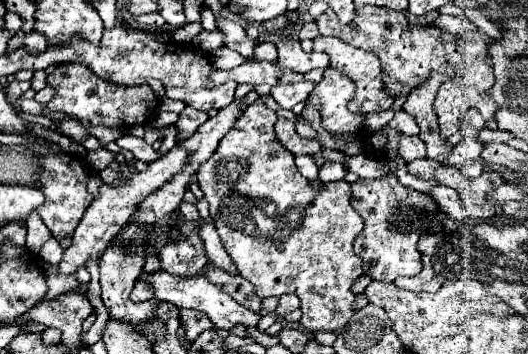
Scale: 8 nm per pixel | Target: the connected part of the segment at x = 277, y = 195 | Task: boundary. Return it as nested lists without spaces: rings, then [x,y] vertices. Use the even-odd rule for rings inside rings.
[[[258,98],[254,104],[248,104],[244,114],[232,126],[230,134],[222,138],[218,154],[198,168],[196,178],[200,190],[210,202],[210,220],[214,222],[238,274],[252,282],[262,298],[296,294],[302,310],[300,324],[308,332],[338,332],[356,312],[356,296],[352,286],[364,274],[364,270],[362,258],[352,252],[352,240],[362,230],[362,218],[352,208],[348,182],[340,180],[314,188],[312,182],[298,172],[294,156],[280,144],[276,136],[276,122],[276,112],[270,110],[262,98]]]

